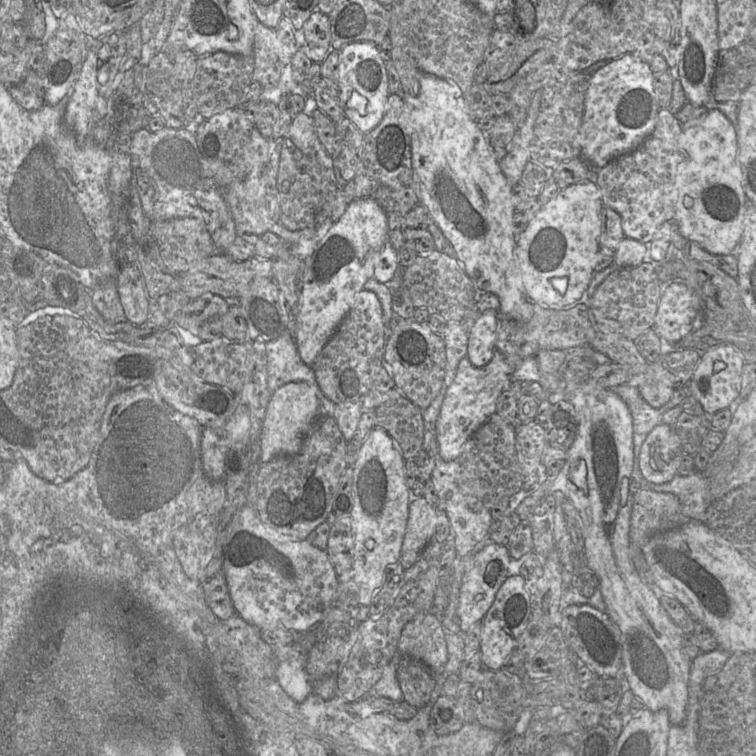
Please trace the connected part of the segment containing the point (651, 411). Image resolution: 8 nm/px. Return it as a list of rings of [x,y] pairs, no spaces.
[[[629,382],[611,389],[628,406],[633,423],[633,470],[639,469],[639,456],[641,447],[651,430],[662,423],[662,415],[665,413],[665,404],[660,408],[649,405],[639,393],[634,384]]]

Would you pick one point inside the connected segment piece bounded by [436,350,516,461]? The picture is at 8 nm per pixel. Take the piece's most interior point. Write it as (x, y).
(470, 400)

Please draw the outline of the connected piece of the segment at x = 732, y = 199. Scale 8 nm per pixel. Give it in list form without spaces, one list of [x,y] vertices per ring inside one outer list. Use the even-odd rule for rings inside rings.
[[[718,109],[682,124],[678,146],[681,162],[675,170],[673,221],[681,235],[715,255],[736,254],[741,241],[746,211],[743,175],[739,163],[736,125]]]

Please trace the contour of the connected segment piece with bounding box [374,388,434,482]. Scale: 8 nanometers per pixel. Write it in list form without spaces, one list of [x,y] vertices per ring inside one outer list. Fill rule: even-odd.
[[[394,388],[374,410],[374,413],[376,427],[384,429],[394,439],[405,460],[414,460],[419,470],[419,479],[425,482],[432,479],[434,460],[423,448],[424,420],[422,411],[397,388]]]

